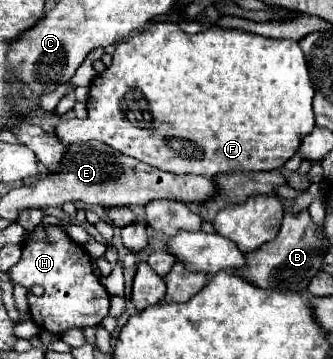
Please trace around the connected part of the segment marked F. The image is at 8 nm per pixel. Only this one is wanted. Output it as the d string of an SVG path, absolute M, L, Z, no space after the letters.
M173 21L152 22L142 33L134 33L118 43L114 51L112 65L94 79L90 85L90 99L88 99L88 119L62 119L56 135L62 143L76 143L76 141L102 141L120 153L136 157L142 163L148 163L156 169L170 171L170 173L194 173L202 177L216 177L218 173L230 171L272 171L280 169L300 147L302 139L314 129L314 113L312 113L312 83L308 75L308 65L302 55L302 49L296 41L282 41L282 39L266 39L254 33L246 33L240 29L222 29L212 27L208 31L186 35L180 29L179 23Z

